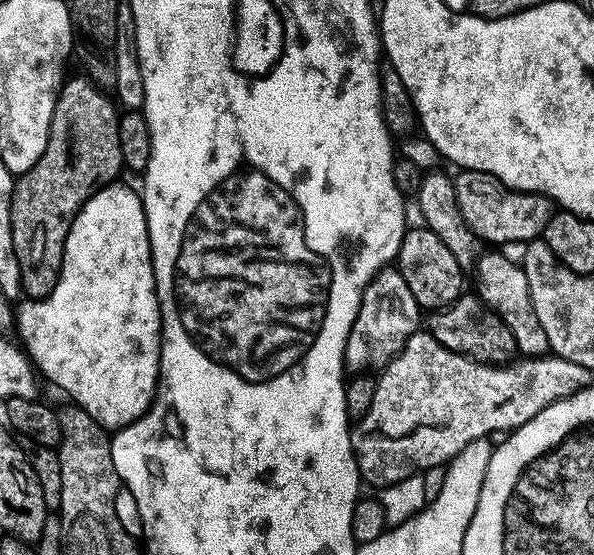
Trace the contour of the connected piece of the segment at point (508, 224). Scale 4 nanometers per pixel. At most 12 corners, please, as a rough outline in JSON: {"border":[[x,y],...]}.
{"border":[[462,172],[452,182],[475,237],[541,239],[556,213],[544,194]]}

